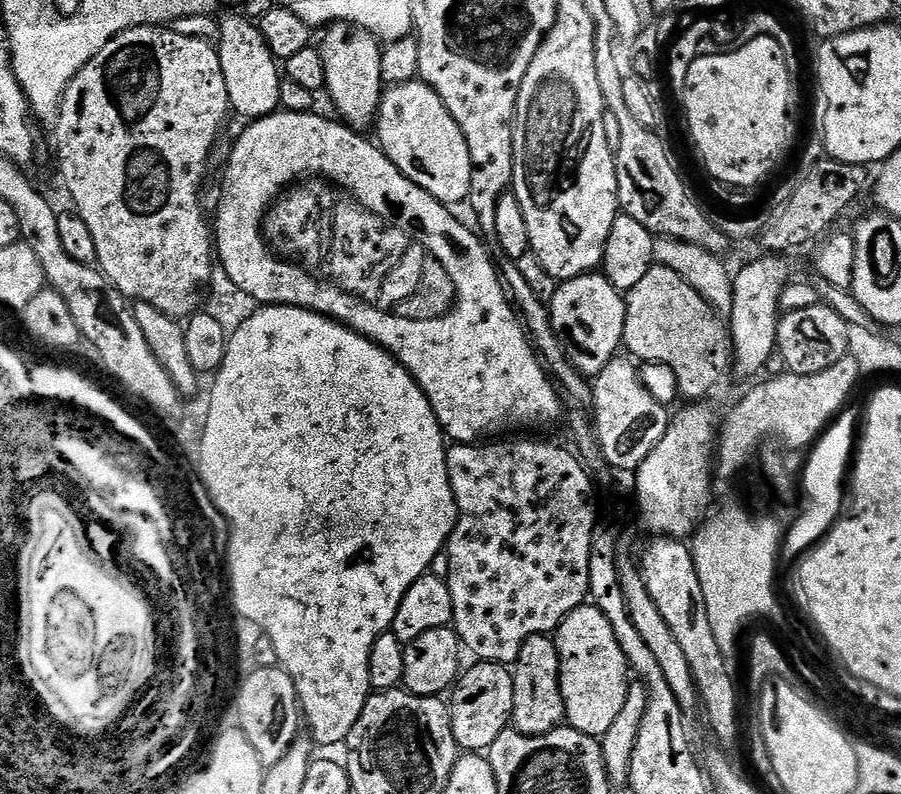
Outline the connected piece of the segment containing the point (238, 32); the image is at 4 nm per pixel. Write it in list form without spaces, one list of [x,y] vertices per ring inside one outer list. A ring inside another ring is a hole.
[[[243,14],[220,20],[218,51],[222,62],[222,78],[226,78],[226,94],[231,111],[248,116],[249,121],[260,120],[281,107],[279,88],[282,72],[272,51],[266,46],[259,27]]]

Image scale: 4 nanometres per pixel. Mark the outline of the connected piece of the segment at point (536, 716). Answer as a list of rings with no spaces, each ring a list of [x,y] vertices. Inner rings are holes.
[[[551,635],[531,636],[520,648],[514,667],[514,710],[512,724],[524,736],[541,736],[565,723],[560,689],[560,659]]]

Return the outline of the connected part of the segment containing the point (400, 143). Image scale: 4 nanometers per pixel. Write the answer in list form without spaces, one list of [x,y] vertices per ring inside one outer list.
[[[417,78],[385,87],[380,97],[380,109],[376,112],[375,132],[380,139],[379,151],[398,166],[403,179],[414,182],[441,205],[463,205],[467,201],[472,177],[470,146],[466,146],[458,122],[454,122],[450,110],[446,110],[442,98],[438,98],[430,86]]]

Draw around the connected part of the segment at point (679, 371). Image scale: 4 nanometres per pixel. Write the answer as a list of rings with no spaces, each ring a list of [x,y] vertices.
[[[653,266],[646,274],[646,278],[642,278],[638,286],[634,286],[626,293],[624,305],[626,326],[623,347],[626,352],[628,348],[627,355],[640,362],[670,366],[674,370],[676,391],[685,401],[698,402],[707,397],[704,395],[723,378],[724,371],[730,368],[733,354],[729,329],[725,321],[723,324],[720,321],[723,319],[708,305],[706,298],[702,298],[702,294],[698,294],[698,290],[690,286],[690,282],[674,274],[674,270]]]

